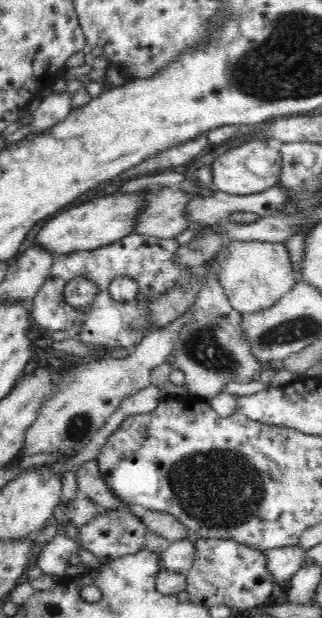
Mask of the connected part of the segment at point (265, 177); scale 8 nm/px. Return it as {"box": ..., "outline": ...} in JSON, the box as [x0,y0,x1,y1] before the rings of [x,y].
{"box":[213,139,281,195],"outline":[[[266,139],[246,142],[232,148],[213,162],[213,185],[217,190],[231,195],[247,195],[262,192],[279,184],[281,175],[281,153],[270,146]]]}

